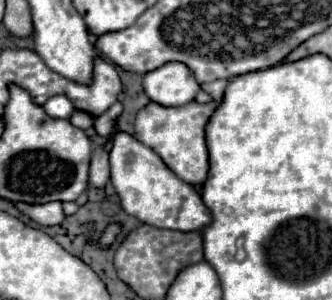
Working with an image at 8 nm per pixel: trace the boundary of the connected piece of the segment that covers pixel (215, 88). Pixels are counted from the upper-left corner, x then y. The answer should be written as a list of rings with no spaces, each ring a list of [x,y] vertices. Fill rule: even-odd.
[[[216,79],[216,81],[212,81],[212,83],[202,83],[202,89],[204,89],[208,95],[212,95],[212,99],[214,99],[216,103],[222,103],[226,85],[228,85],[228,79]]]

